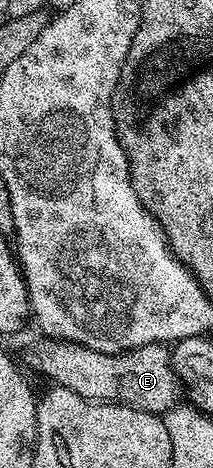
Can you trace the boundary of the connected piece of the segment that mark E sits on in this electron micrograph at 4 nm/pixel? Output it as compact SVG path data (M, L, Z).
M37 337L25 347L25 363L33 371L42 371L50 384L71 389L79 397L95 403L118 403L131 409L161 415L178 406L183 388L169 360L170 348L160 343L143 345L121 355L99 353L78 343L64 343L62 339Z

